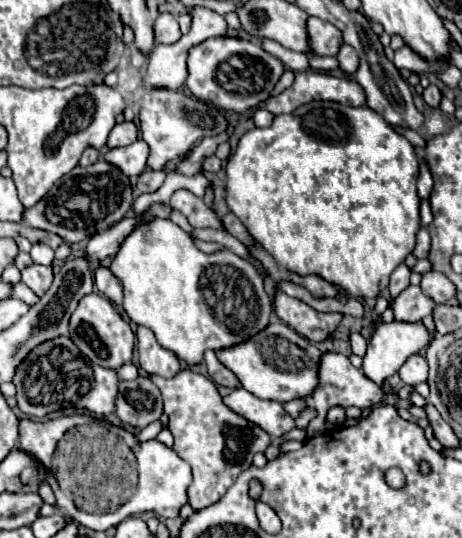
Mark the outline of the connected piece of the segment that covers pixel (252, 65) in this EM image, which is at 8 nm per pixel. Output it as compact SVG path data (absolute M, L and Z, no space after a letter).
M208 38L188 52L188 90L202 102L214 104L220 110L246 112L260 106L284 72L284 64L264 52L256 40L246 38Z

